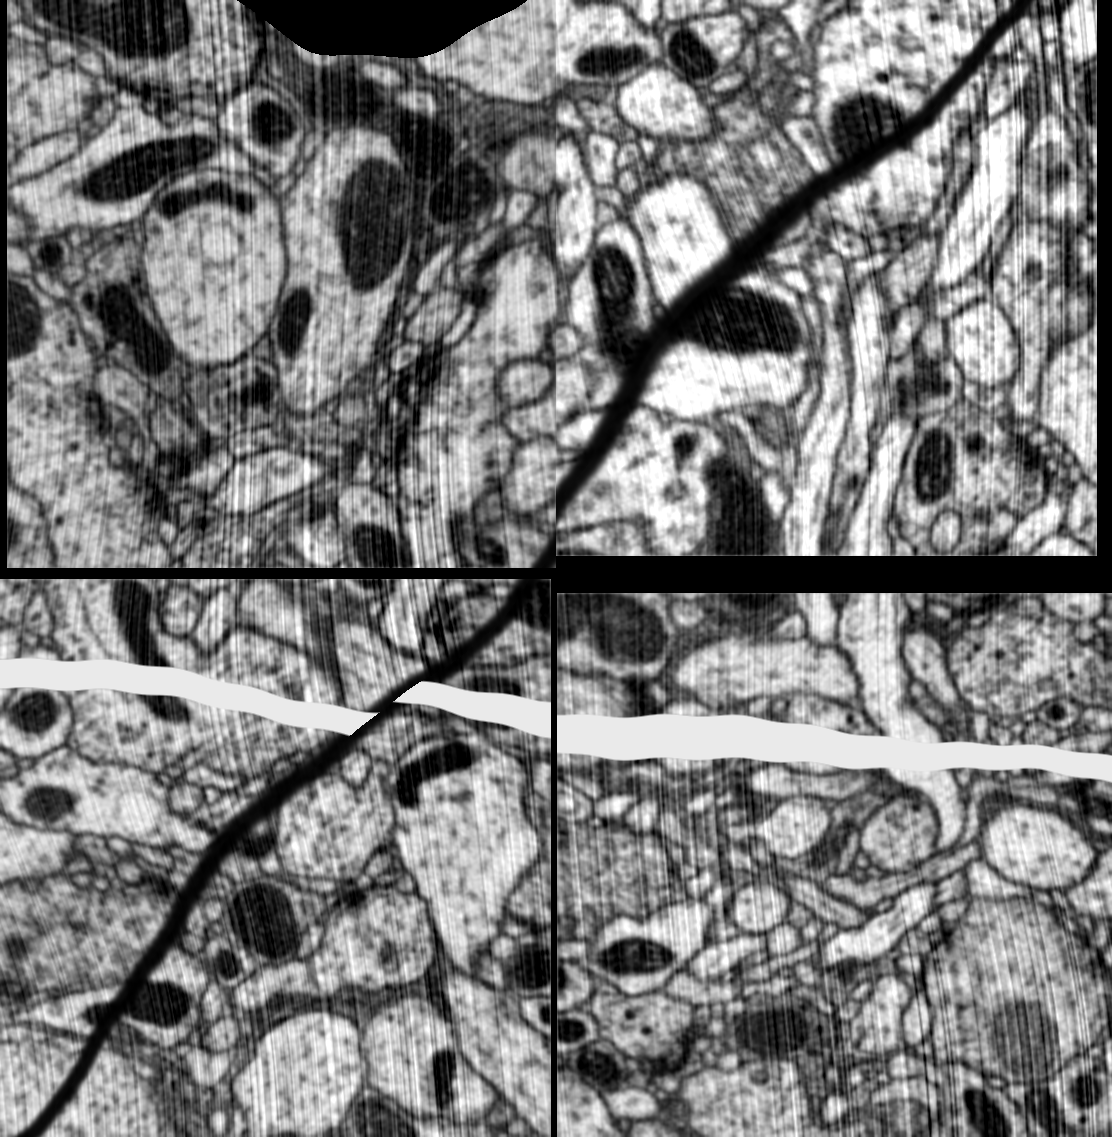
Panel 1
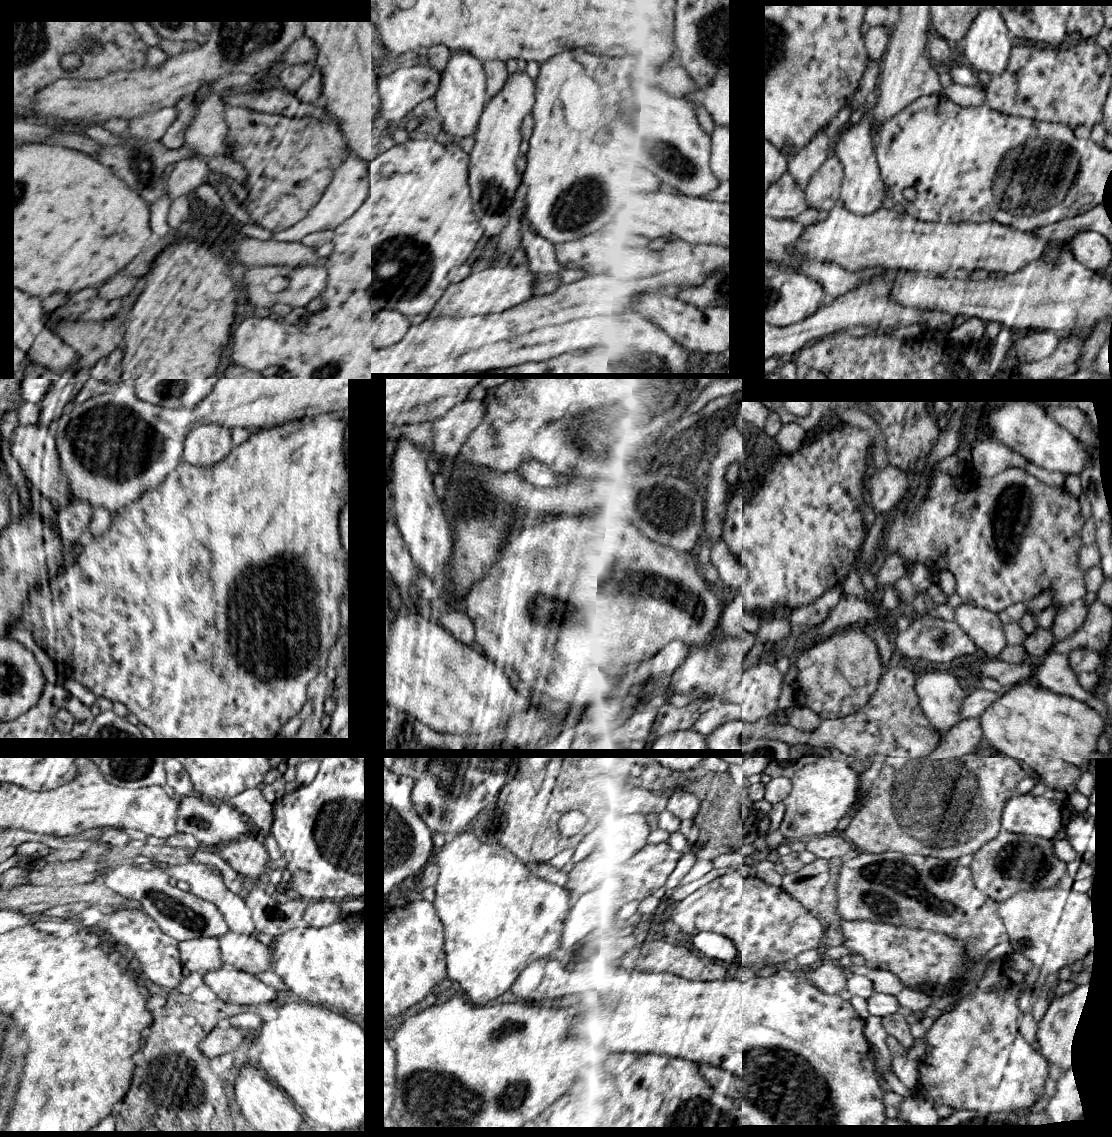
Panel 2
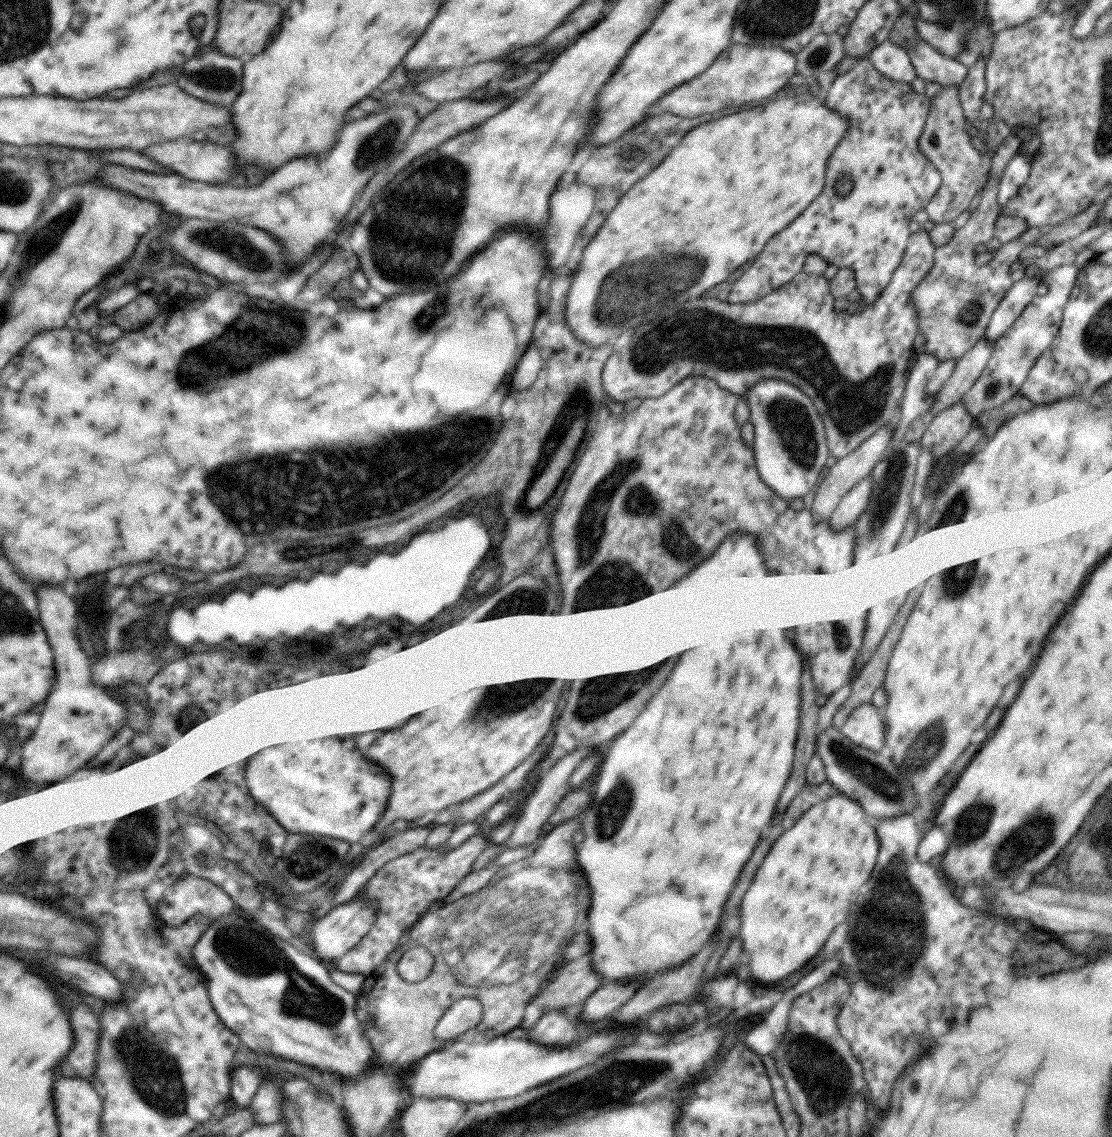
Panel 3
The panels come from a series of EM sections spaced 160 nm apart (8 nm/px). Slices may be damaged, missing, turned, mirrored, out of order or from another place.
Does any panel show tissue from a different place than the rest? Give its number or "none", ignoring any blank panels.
3

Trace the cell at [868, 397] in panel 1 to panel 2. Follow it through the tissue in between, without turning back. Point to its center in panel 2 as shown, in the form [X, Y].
[807, 160]

